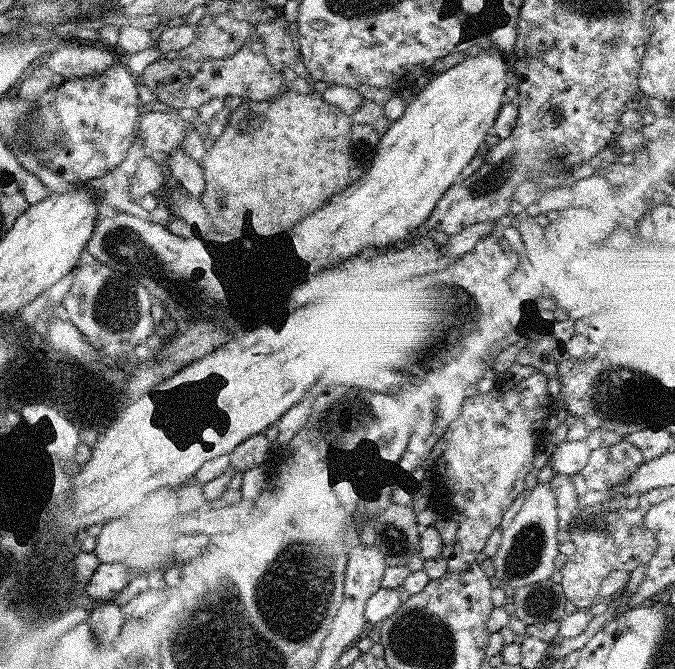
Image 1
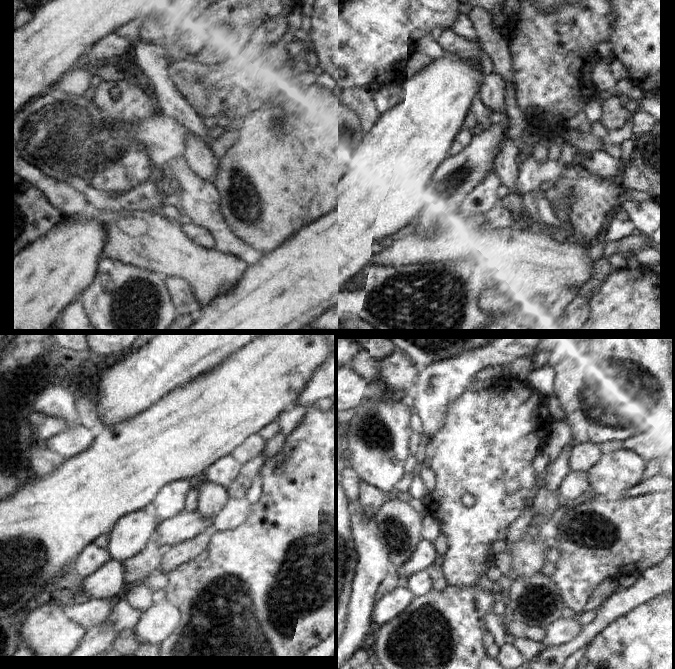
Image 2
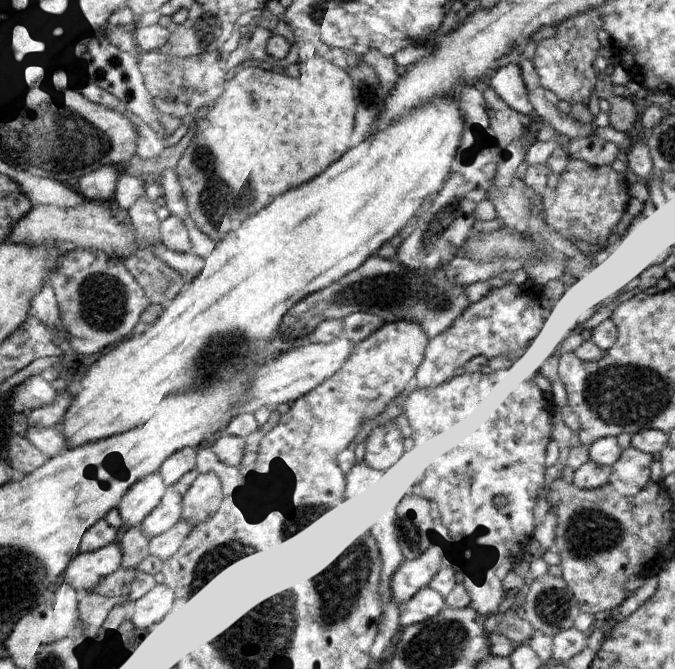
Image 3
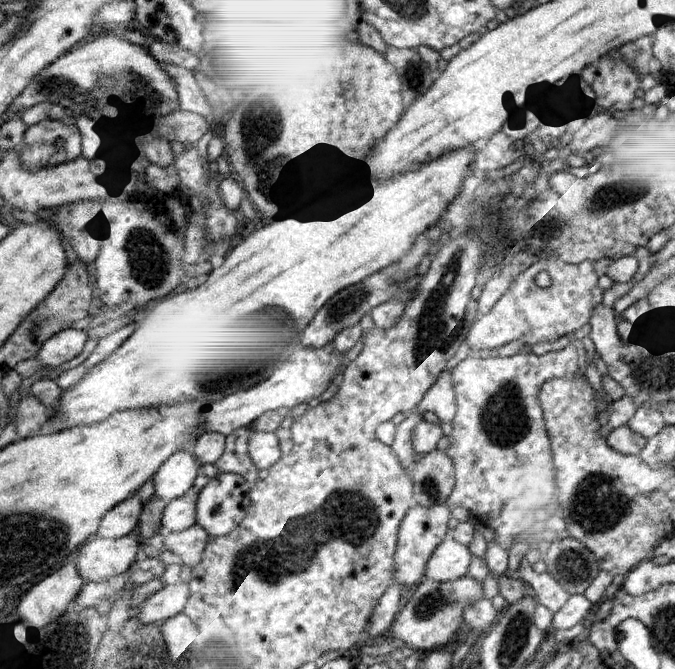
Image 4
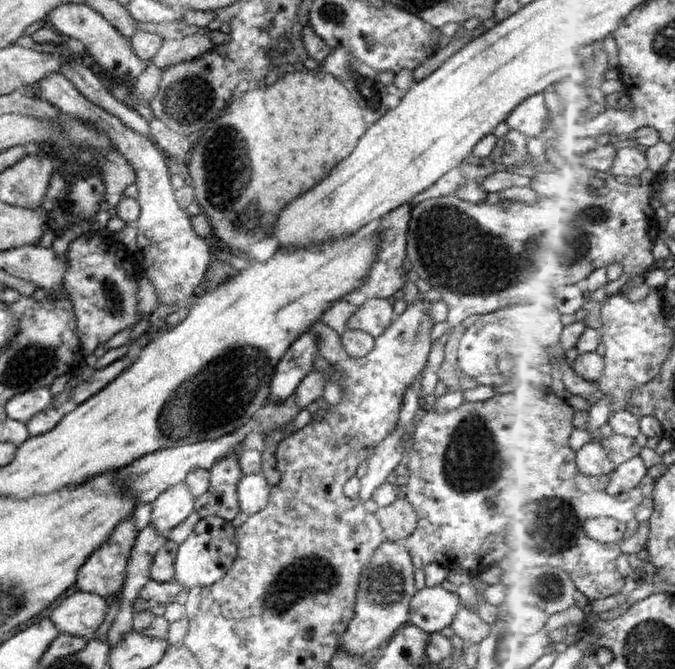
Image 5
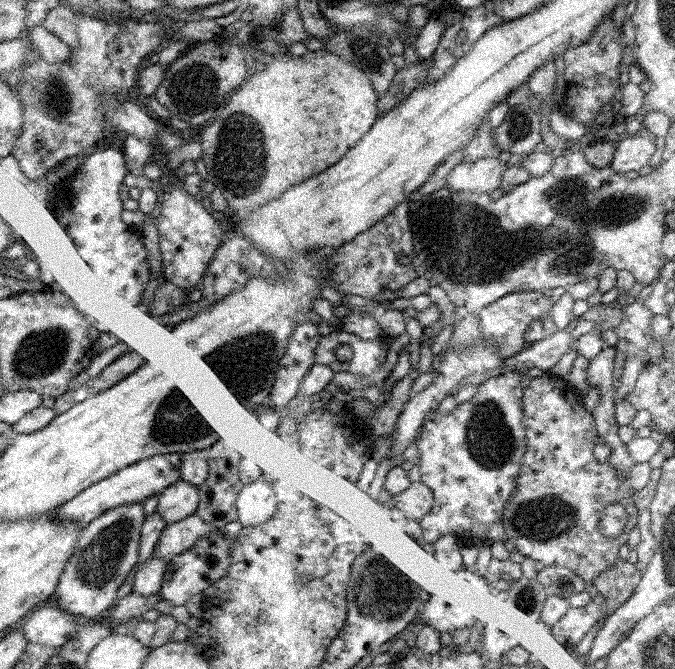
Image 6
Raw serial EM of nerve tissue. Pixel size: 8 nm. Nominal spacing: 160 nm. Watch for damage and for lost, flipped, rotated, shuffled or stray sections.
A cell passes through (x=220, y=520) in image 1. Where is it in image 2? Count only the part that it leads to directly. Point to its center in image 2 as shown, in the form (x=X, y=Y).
(x=188, y=524)

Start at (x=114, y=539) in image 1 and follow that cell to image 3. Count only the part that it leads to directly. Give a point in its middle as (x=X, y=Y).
(x=145, y=496)

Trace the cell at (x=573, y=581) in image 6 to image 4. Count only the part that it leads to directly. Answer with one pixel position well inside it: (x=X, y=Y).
(x=569, y=562)

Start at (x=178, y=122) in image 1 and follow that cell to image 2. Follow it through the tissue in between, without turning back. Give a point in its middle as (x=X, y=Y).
(x=67, y=137)

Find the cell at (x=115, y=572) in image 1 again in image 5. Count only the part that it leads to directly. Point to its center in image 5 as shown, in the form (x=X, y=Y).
(x=81, y=615)

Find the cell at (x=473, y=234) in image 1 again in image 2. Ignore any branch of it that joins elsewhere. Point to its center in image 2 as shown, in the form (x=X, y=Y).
(x=484, y=198)

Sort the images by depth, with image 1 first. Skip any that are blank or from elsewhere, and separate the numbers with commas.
1, 2, 3, 4, 5, 6

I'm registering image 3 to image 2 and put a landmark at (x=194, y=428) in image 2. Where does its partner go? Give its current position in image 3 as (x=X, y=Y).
(x=193, y=405)

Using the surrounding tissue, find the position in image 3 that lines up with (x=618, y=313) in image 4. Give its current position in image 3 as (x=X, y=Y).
(x=584, y=340)

